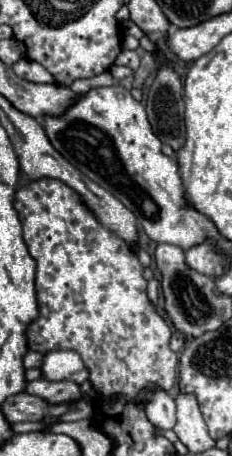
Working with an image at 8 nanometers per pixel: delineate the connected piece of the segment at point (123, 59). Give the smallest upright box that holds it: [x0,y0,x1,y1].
[113,50,140,71]

